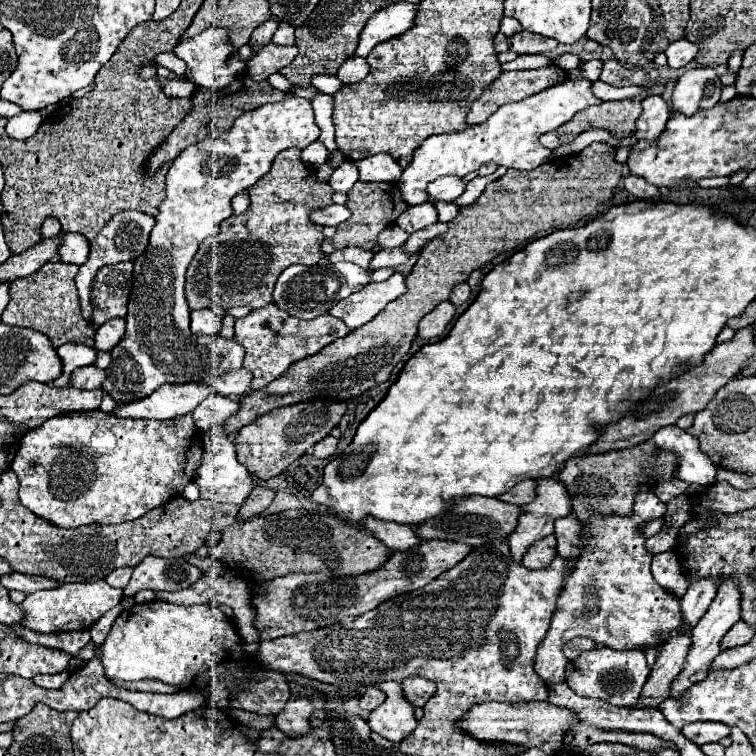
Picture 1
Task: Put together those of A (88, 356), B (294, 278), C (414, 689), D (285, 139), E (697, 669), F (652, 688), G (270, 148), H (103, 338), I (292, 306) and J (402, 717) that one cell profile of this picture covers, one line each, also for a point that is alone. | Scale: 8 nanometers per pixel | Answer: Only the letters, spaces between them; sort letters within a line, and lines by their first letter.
A
B I
C
D G
E
F
H
J

